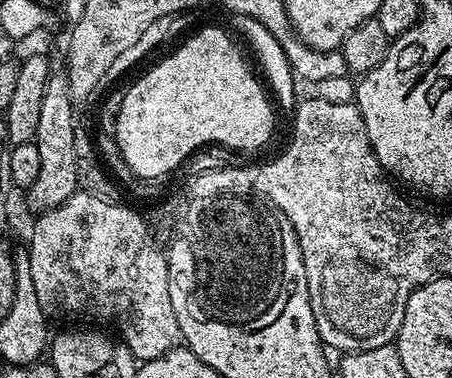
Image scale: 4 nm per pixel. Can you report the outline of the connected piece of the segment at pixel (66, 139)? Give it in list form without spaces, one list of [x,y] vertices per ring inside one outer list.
[[[52,72],[49,83],[45,85],[45,99],[41,101],[41,119],[37,121],[35,146],[41,154],[41,168],[37,180],[25,191],[29,204],[35,208],[36,214],[49,211],[53,207],[61,207],[65,199],[69,199],[80,188],[77,171],[77,147],[75,146],[75,105],[69,91],[69,79],[66,72]]]

